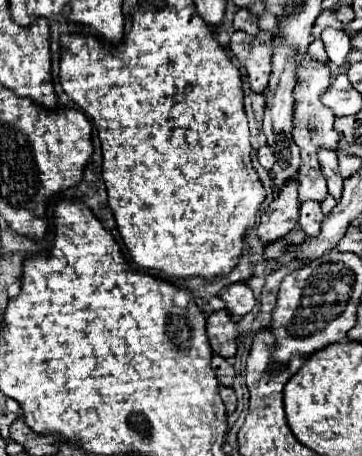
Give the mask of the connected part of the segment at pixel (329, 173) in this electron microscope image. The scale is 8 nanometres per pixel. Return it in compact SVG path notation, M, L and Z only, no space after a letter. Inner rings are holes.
M318 149L316 155L318 155L318 161L320 161L322 175L324 175L326 183L328 183L328 193L330 193L334 199L340 199L344 179L342 179L340 173L338 173L338 157L336 157L336 151Z

